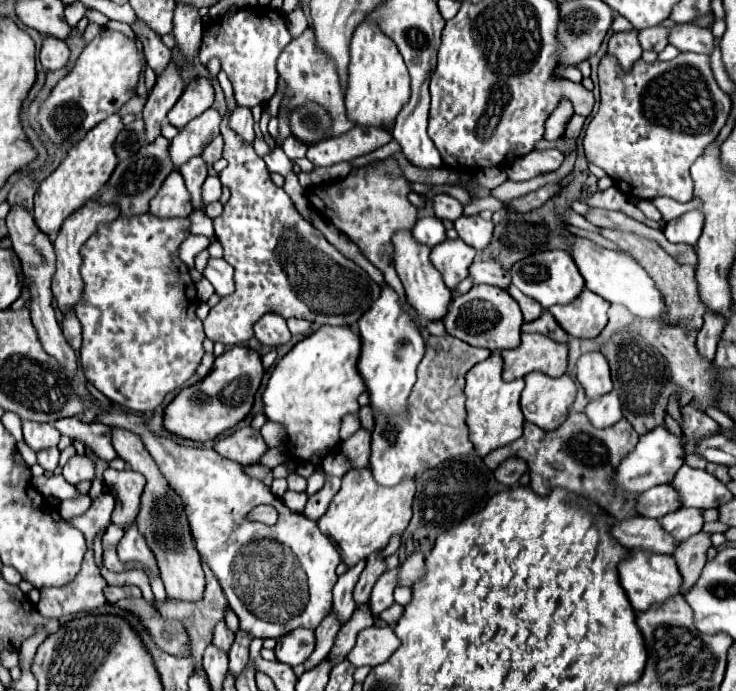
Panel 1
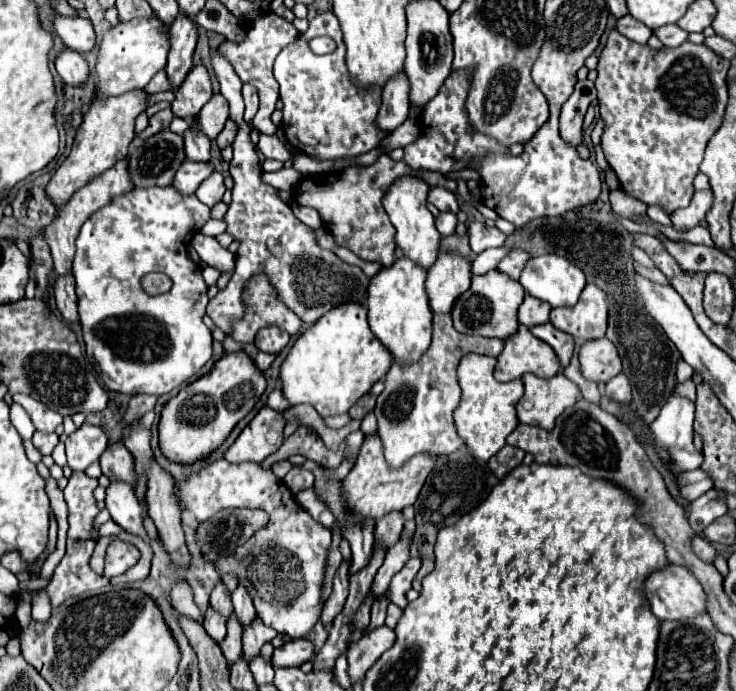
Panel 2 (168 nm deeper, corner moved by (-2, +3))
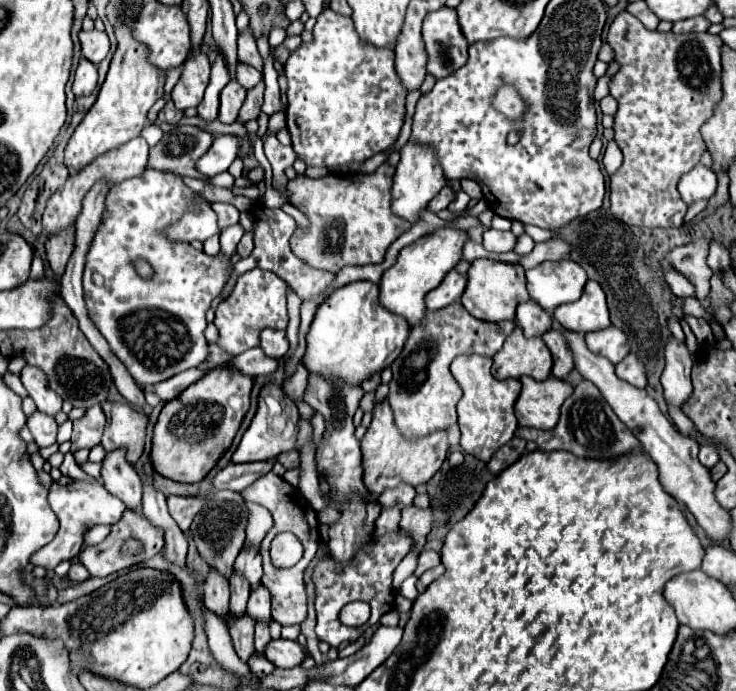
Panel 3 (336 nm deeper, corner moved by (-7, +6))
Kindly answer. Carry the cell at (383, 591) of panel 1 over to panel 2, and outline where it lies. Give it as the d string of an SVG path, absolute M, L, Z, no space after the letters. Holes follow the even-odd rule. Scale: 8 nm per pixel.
M410 558L404 564L404 568L394 574L394 578L392 578L390 586L388 586L388 598L390 598L390 602L394 602L400 608L404 608L408 604L406 592L412 588L412 580L414 580L418 570L420 570L420 560L418 558Z

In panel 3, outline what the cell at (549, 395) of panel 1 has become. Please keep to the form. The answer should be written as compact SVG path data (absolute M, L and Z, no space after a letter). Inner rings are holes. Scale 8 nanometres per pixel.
M521 377L519 381L521 393L515 401L519 427L553 429L559 421L559 409L567 395L573 391L573 385L555 377L547 377L545 381Z

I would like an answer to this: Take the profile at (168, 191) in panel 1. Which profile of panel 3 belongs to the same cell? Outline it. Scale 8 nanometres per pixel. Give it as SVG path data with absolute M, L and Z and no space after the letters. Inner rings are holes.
M217 135L211 149L199 159L197 169L209 177L223 173L239 153L239 139L235 135Z

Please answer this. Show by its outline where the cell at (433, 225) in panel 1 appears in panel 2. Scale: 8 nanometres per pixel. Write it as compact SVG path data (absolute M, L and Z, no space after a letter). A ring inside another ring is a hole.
M440 212L440 216L436 218L436 230L442 236L452 236L454 228L456 228L456 216L450 212Z

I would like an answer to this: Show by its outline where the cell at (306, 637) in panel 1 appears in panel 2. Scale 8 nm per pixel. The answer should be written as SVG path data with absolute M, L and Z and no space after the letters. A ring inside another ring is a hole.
M308 638L302 640L290 640L282 644L280 648L274 648L272 666L302 666L304 662L312 660L314 656L314 644Z

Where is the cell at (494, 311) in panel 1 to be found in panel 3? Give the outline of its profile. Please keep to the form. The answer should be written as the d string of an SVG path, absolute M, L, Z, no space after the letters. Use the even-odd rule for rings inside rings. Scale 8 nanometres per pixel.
M475 259L467 271L467 289L461 297L463 307L477 319L487 321L505 321L515 319L515 307L523 301L529 301L525 287L525 269L521 265L501 263L493 259Z

